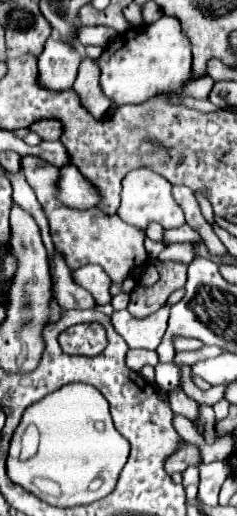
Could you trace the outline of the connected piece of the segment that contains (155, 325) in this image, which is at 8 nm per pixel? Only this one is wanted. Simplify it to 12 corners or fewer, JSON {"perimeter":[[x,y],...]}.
{"perimeter":[[170,306],[146,318],[114,312],[114,330],[130,348],[156,350]]}

